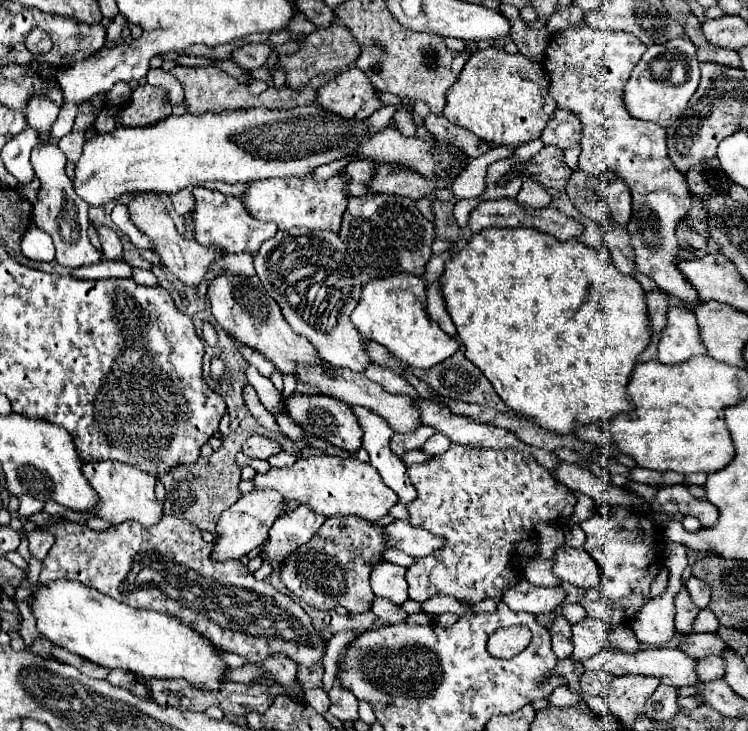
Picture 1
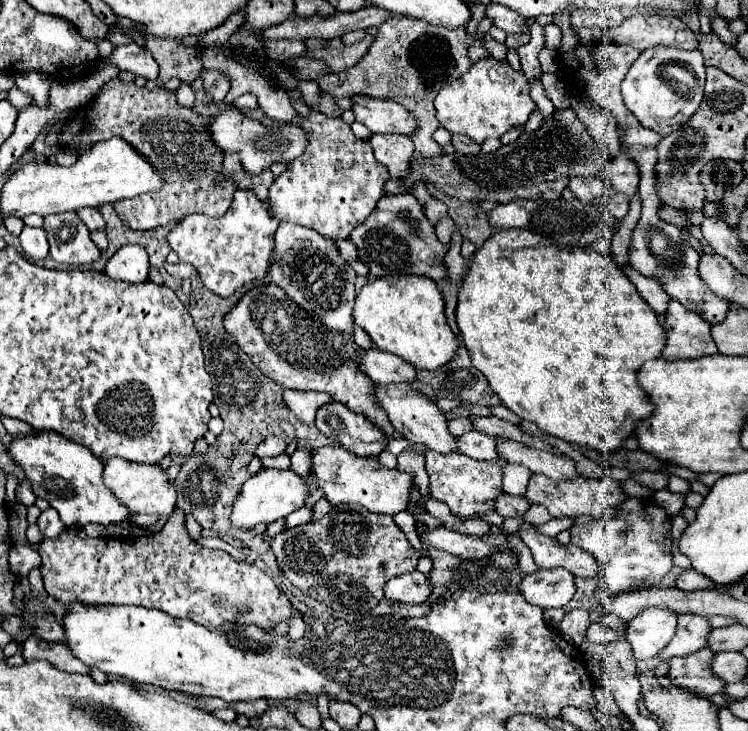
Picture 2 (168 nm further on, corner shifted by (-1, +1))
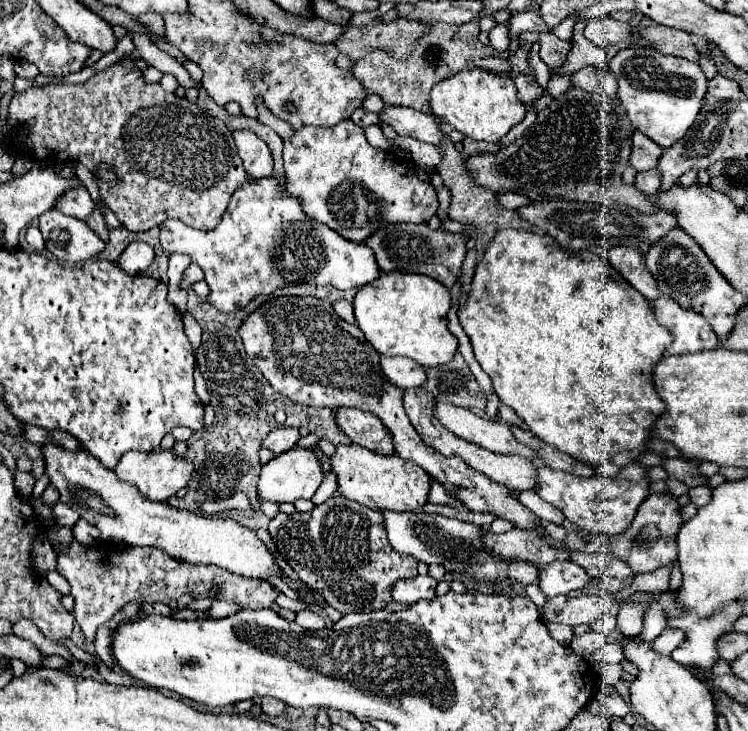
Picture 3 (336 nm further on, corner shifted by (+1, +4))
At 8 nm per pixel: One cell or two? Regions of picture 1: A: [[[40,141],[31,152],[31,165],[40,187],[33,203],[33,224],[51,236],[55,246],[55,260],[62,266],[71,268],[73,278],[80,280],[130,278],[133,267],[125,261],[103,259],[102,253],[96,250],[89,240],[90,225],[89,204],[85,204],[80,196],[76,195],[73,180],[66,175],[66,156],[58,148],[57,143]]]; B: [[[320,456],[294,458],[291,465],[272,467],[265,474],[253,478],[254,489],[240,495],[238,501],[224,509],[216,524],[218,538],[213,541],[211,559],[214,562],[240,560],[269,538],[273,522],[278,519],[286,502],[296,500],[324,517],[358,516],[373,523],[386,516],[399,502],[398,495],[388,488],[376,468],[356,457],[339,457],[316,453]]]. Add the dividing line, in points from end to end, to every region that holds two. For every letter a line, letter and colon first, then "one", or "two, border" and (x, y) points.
A: two, border (102, 258), (100, 261), (89, 265), (79, 265), (71, 268)
B: two, border (253, 490), (274, 489), (283, 498), (284, 502)

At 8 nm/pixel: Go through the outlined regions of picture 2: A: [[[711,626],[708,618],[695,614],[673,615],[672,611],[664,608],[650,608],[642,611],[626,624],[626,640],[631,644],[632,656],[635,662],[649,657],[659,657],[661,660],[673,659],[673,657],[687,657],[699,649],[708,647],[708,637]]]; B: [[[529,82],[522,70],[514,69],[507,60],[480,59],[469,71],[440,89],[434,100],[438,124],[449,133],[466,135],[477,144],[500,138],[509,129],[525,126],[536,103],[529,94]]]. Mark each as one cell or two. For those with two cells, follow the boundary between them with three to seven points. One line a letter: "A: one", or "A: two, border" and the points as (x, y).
A: two, border (678, 616), (673, 636), (657, 655)
B: one

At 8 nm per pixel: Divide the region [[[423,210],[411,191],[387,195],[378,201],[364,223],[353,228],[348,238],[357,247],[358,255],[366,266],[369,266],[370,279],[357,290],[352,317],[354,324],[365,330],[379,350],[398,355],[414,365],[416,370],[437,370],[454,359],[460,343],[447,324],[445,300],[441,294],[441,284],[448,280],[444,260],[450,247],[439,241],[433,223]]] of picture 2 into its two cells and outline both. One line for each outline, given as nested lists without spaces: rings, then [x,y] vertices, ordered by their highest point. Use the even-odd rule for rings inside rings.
[[[411,191],[387,195],[378,201],[375,210],[364,223],[353,228],[348,237],[358,249],[358,255],[369,266],[370,279],[398,275],[429,277],[438,285],[448,280],[444,262],[450,247],[437,238],[433,223],[423,213],[419,201]]]
[[[398,275],[369,279],[357,290],[352,311],[354,324],[365,330],[372,344],[379,350],[393,353],[414,365],[416,370],[437,370],[454,359],[460,346],[458,338],[449,328],[445,317],[445,300],[441,285],[421,275]]]

